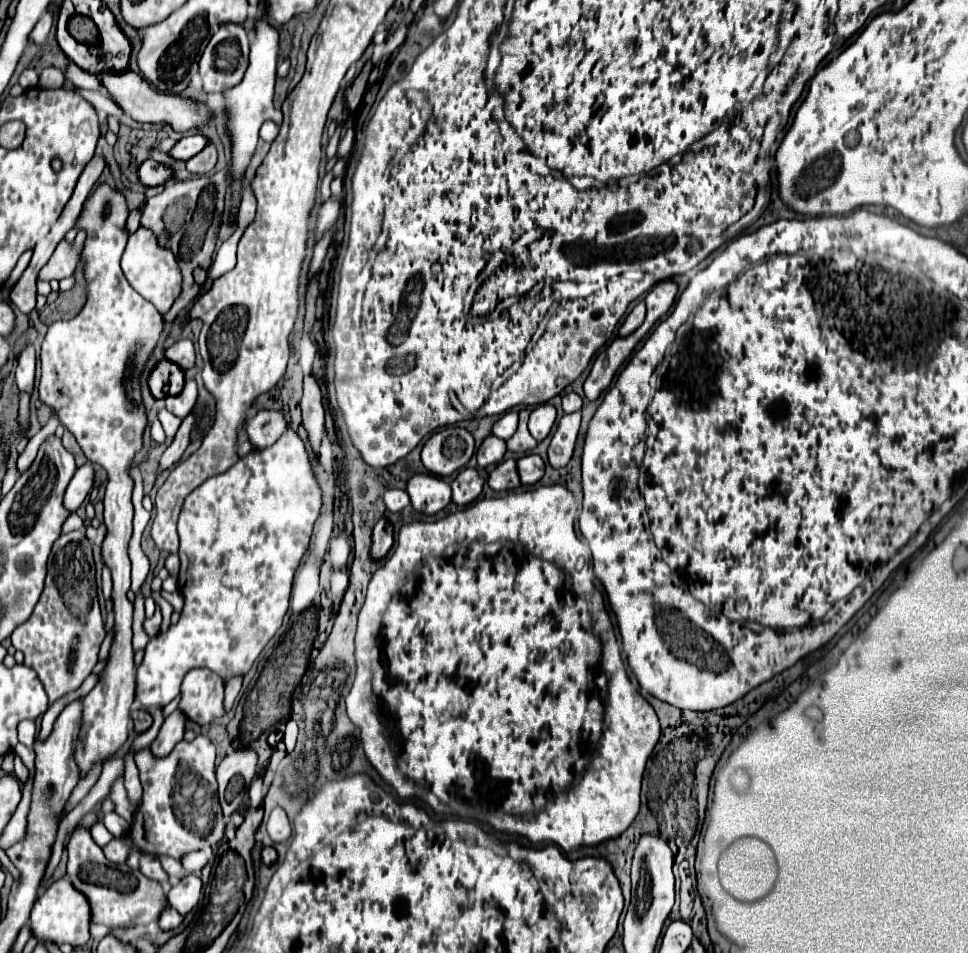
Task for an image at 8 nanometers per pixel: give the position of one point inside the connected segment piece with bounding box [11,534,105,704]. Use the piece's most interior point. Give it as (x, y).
(61, 640)

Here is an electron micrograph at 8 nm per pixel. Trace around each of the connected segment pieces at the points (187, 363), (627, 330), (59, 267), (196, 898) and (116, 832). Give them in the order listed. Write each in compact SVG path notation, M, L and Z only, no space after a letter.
M179 340L175 344L171 344L169 348L165 348L165 358L169 358L173 364L177 364L179 368L193 368L195 366L195 348L191 340Z
M639 302L639 304L629 312L629 316L625 318L625 322L621 324L619 336L629 336L631 332L635 332L635 330L643 324L643 320L645 320L645 304Z
M81 230L77 232L75 240L69 242L61 242L61 246L55 250L55 254L51 256L51 260L47 262L47 266L39 272L41 280L63 280L67 276L73 276L79 260L81 260L81 250L83 250L83 242L85 242L87 234Z
M187 874L167 892L169 906L173 906L179 914L191 912L195 906L199 906L201 898L203 898L203 884L195 874Z
M105 814L105 816L103 816L103 824L105 824L105 828L107 828L113 836L121 836L121 834L125 832L125 828L127 828L127 822L125 822L119 814Z

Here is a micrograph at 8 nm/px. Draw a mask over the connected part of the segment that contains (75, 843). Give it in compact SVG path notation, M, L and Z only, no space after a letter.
M87 828L73 832L67 852L69 852L67 876L71 884L89 900L93 924L105 924L107 928L113 930L113 928L129 928L137 924L145 926L159 918L163 904L167 904L161 886L139 874L139 870L133 870L129 866L113 866L105 858L103 850L93 842Z

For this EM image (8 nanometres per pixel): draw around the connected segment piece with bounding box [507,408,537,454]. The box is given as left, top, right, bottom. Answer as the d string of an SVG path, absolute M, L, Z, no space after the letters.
M529 408L519 412L519 426L517 432L507 440L507 450L515 452L515 454L525 454L529 450L533 450L537 446L537 442L531 438L529 430L527 430L527 418L529 418Z

